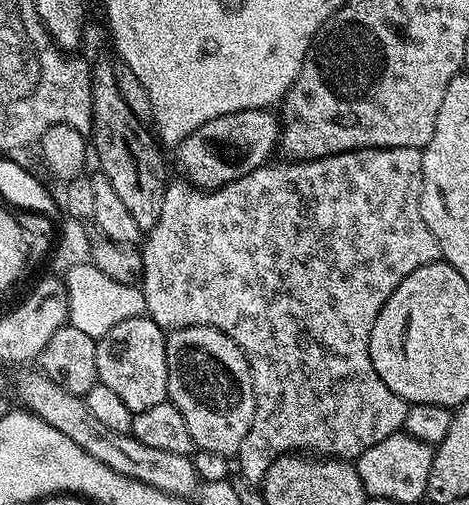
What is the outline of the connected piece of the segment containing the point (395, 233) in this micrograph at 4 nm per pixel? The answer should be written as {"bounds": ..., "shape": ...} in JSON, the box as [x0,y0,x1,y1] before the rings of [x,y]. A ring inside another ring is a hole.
{"bounds":[142,148,440,487],"shape":[[[414,148],[348,150],[345,154],[325,158],[276,161],[269,161],[254,172],[216,190],[201,190],[187,180],[168,184],[165,188],[162,216],[159,217],[158,224],[154,225],[150,236],[142,242],[142,289],[147,317],[155,320],[168,332],[187,326],[213,326],[240,346],[250,364],[252,383],[256,389],[254,424],[250,424],[250,432],[246,432],[246,440],[242,440],[238,461],[241,476],[256,487],[263,483],[270,464],[274,464],[274,460],[278,460],[283,454],[315,452],[320,456],[355,460],[362,452],[366,452],[366,448],[386,440],[386,436],[397,433],[403,427],[409,403],[390,392],[378,372],[374,372],[368,351],[370,332],[374,328],[374,320],[378,320],[378,312],[382,312],[394,288],[398,288],[398,284],[402,284],[402,280],[410,276],[410,272],[440,258],[438,244],[430,228],[426,228],[426,220],[422,220],[420,211],[420,189],[424,179],[421,151]]]}

